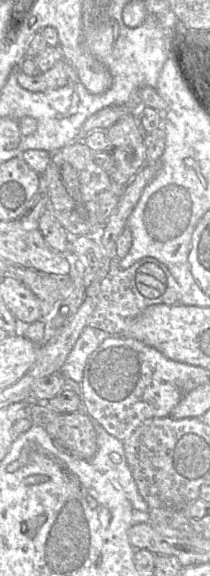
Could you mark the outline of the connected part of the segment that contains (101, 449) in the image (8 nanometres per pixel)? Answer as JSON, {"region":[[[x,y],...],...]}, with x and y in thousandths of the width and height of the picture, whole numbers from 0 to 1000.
{"region":[[[433,722],[429,729],[462,755],[462,783],[429,797],[433,806],[581,847],[643,889],[710,891],[714,880],[667,859],[605,806],[586,766],[505,750]]]}

